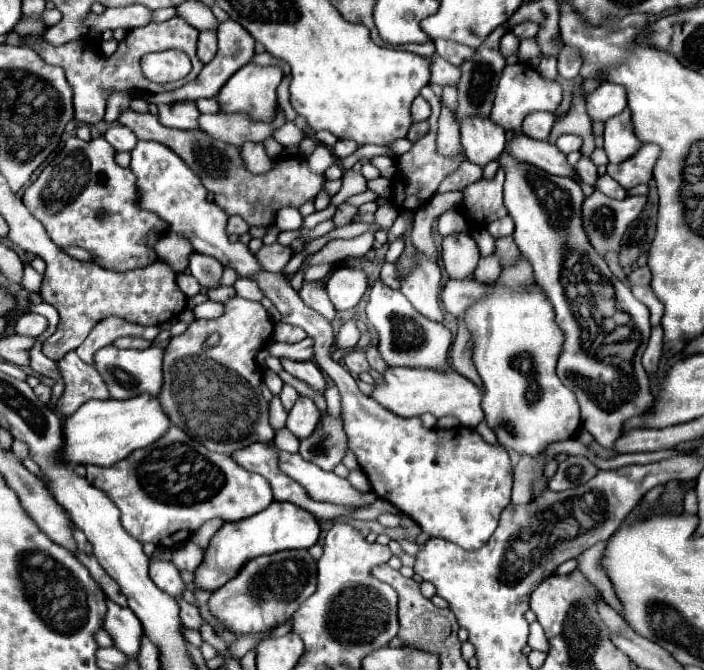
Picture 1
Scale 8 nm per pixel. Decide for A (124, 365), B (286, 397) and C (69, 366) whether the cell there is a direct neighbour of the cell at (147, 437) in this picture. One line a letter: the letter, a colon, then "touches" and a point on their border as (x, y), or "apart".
A: touches (135, 397)
B: apart
C: touches (87, 401)

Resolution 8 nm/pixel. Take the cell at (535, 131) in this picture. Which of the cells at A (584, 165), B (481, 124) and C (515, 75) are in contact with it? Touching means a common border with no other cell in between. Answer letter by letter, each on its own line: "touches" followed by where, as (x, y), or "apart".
A: apart
B: apart
C: touches (533, 111)

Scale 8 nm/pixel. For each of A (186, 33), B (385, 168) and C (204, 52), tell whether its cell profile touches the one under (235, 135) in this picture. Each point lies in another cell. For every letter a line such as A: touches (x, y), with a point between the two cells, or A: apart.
A: apart
B: apart
C: apart

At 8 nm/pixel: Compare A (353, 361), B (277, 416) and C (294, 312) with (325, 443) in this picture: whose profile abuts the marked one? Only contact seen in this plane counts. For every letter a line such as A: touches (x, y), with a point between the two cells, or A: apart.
A: apart
B: apart
C: touches (344, 433)

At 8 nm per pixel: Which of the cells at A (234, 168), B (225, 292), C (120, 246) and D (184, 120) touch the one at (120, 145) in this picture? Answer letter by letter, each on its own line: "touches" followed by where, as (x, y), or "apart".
A: touches (129, 128)
B: apart
C: touches (109, 144)
D: apart

